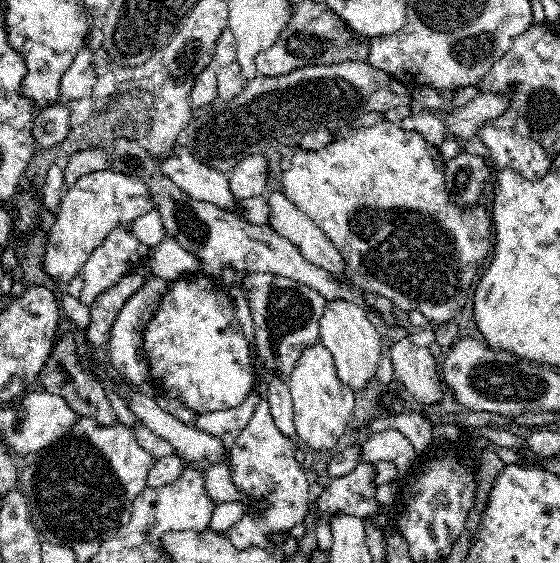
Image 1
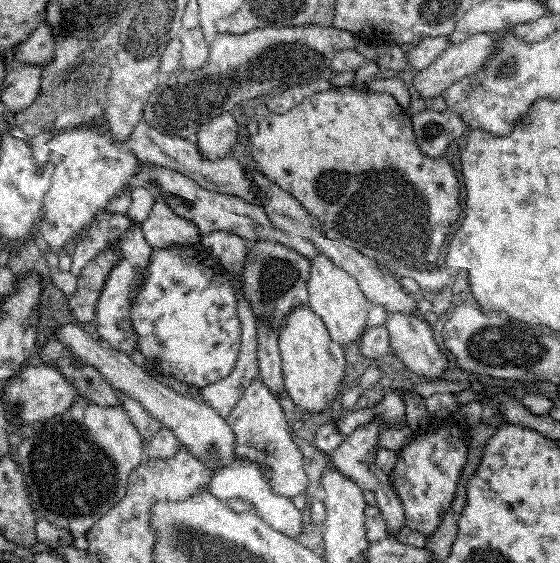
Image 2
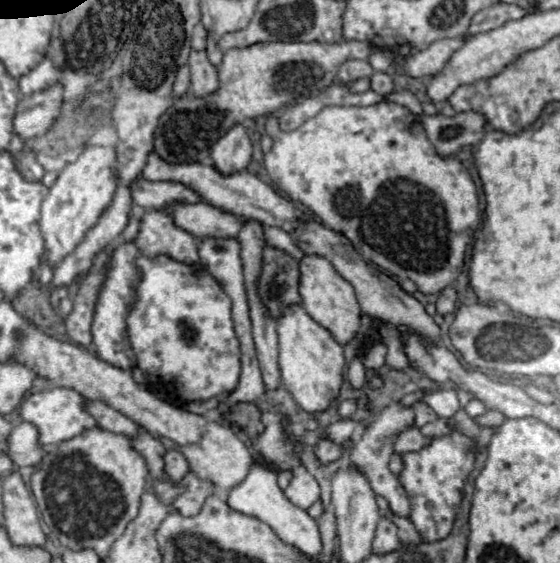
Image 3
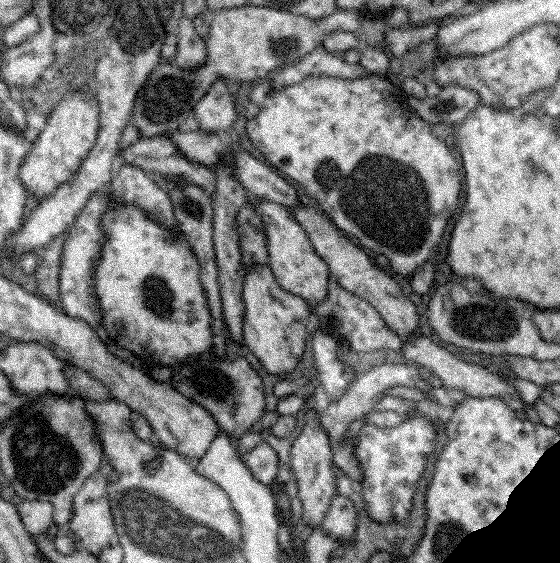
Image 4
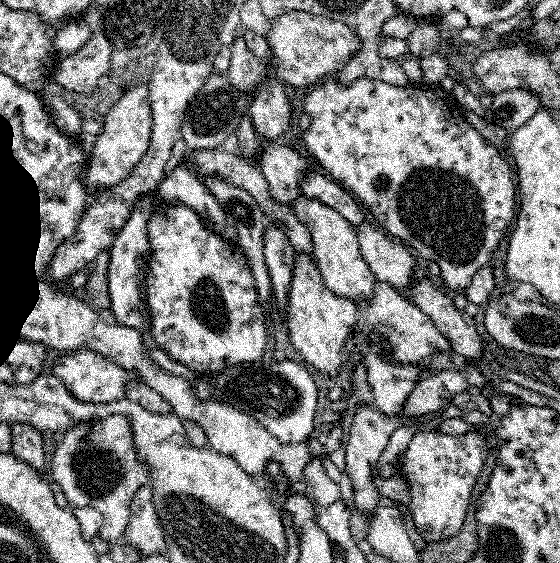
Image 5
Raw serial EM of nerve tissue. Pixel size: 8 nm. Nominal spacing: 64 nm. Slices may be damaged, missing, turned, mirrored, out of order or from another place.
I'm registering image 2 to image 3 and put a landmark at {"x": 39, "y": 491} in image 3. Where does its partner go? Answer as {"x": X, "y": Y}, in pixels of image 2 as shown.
{"x": 29, "y": 464}

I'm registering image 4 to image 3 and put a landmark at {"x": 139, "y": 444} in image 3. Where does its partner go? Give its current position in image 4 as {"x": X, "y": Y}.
{"x": 102, "y": 403}

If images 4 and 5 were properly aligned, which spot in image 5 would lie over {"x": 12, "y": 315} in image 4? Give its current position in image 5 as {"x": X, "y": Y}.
{"x": 64, "y": 324}

